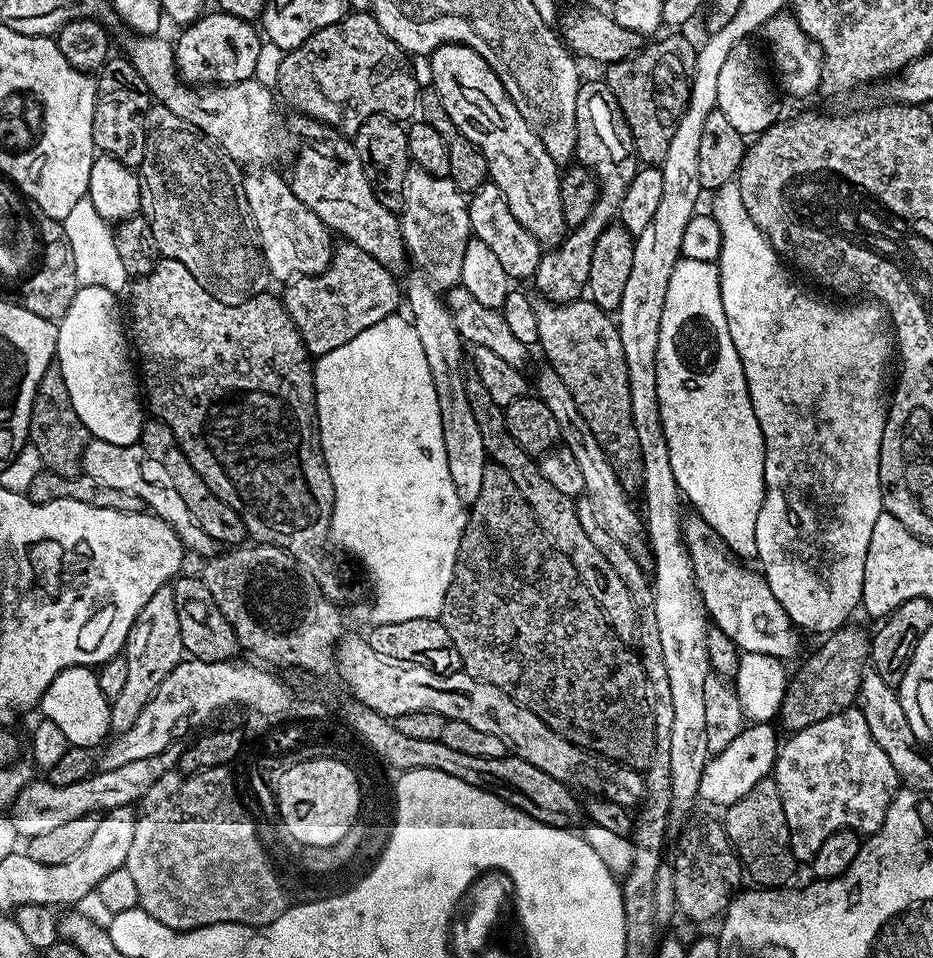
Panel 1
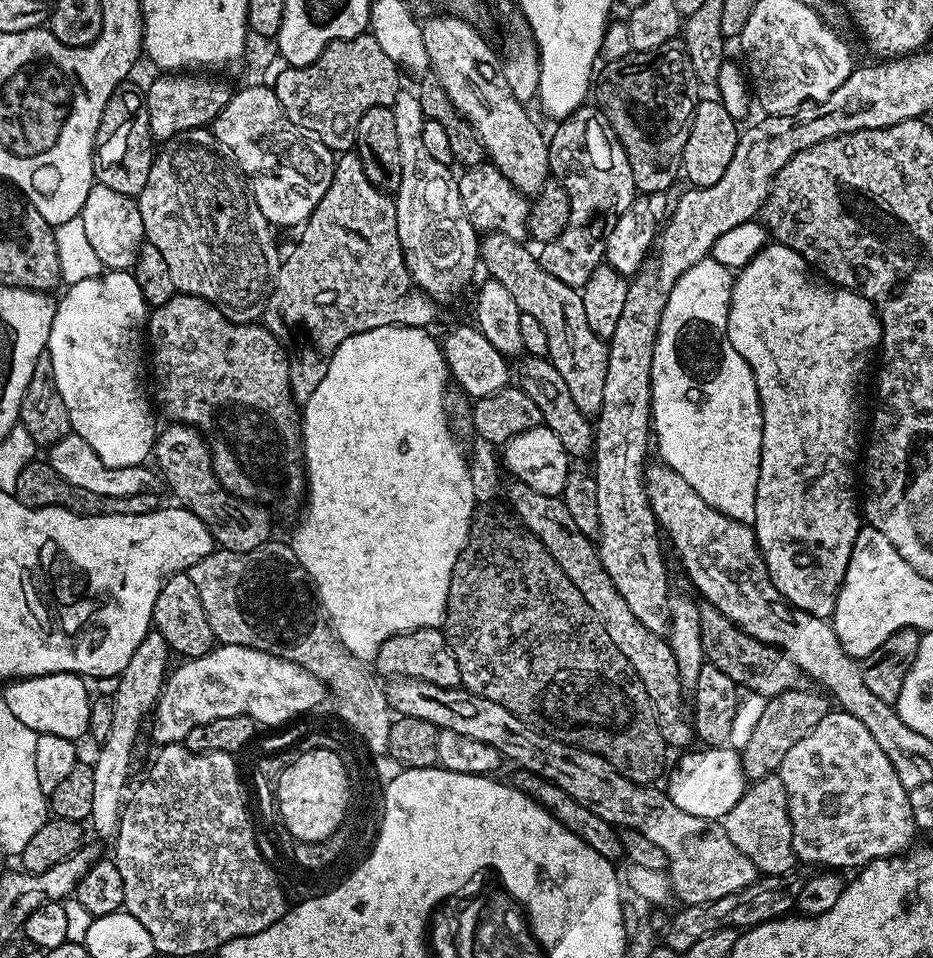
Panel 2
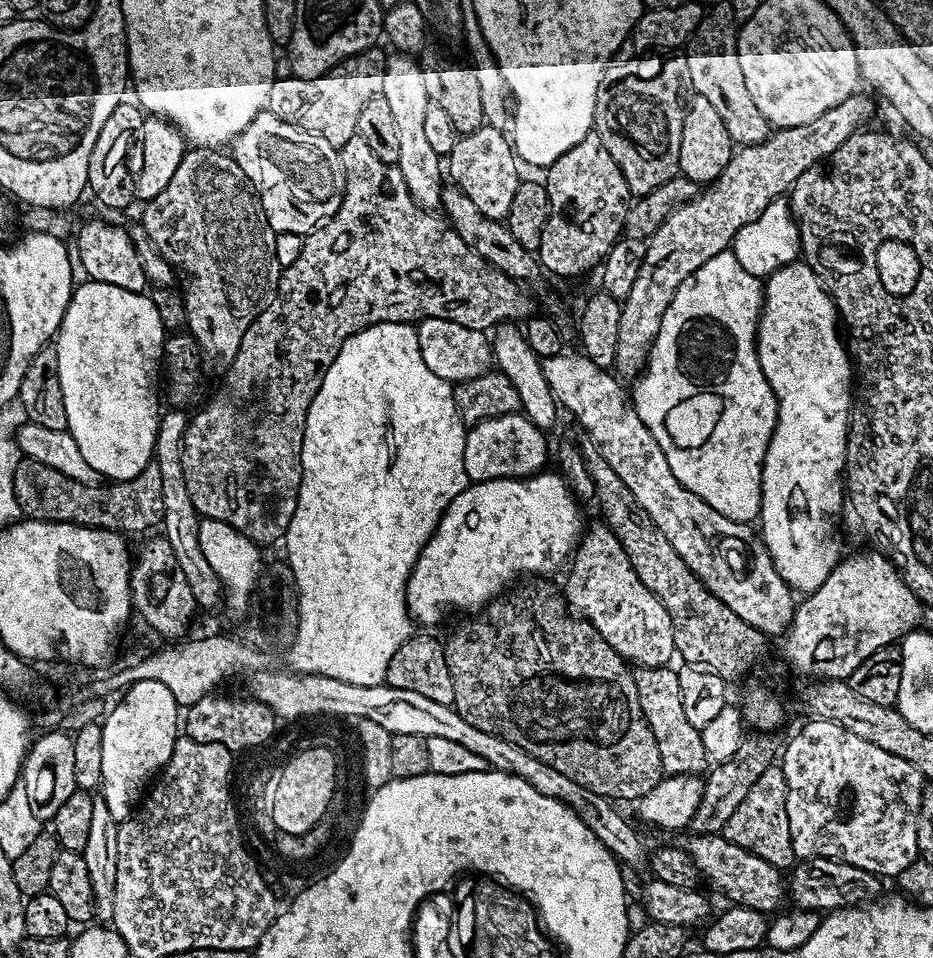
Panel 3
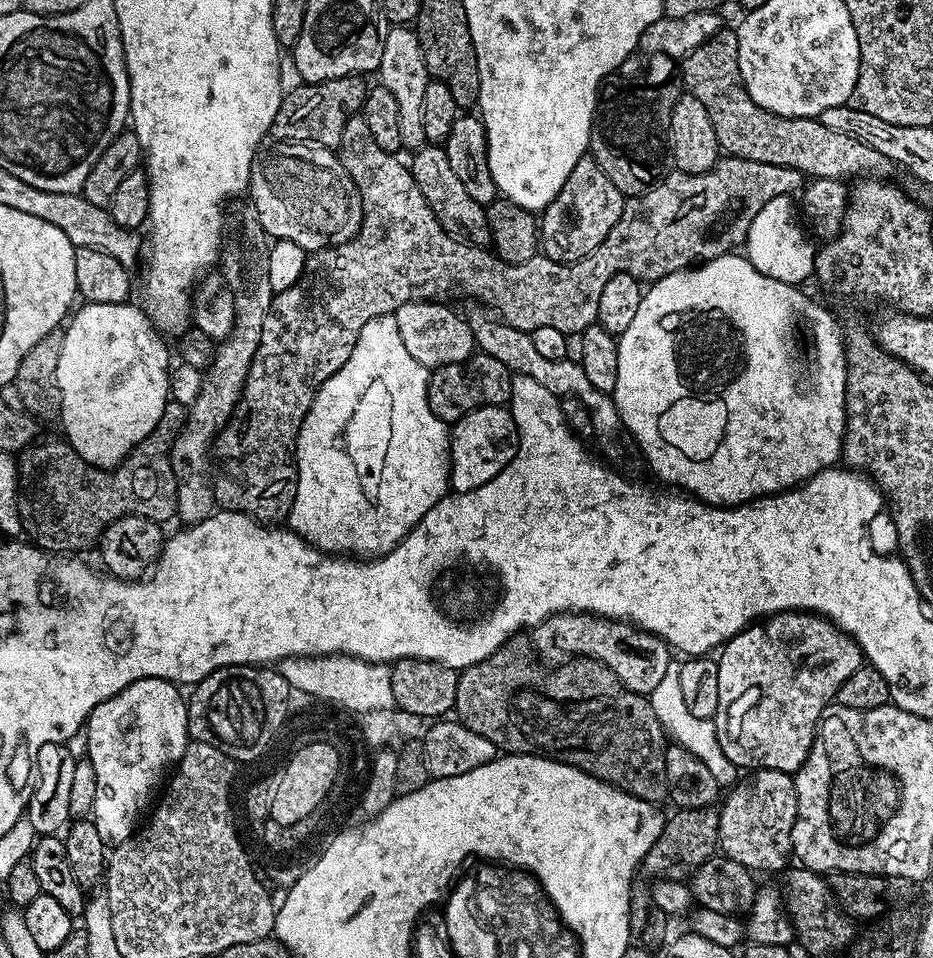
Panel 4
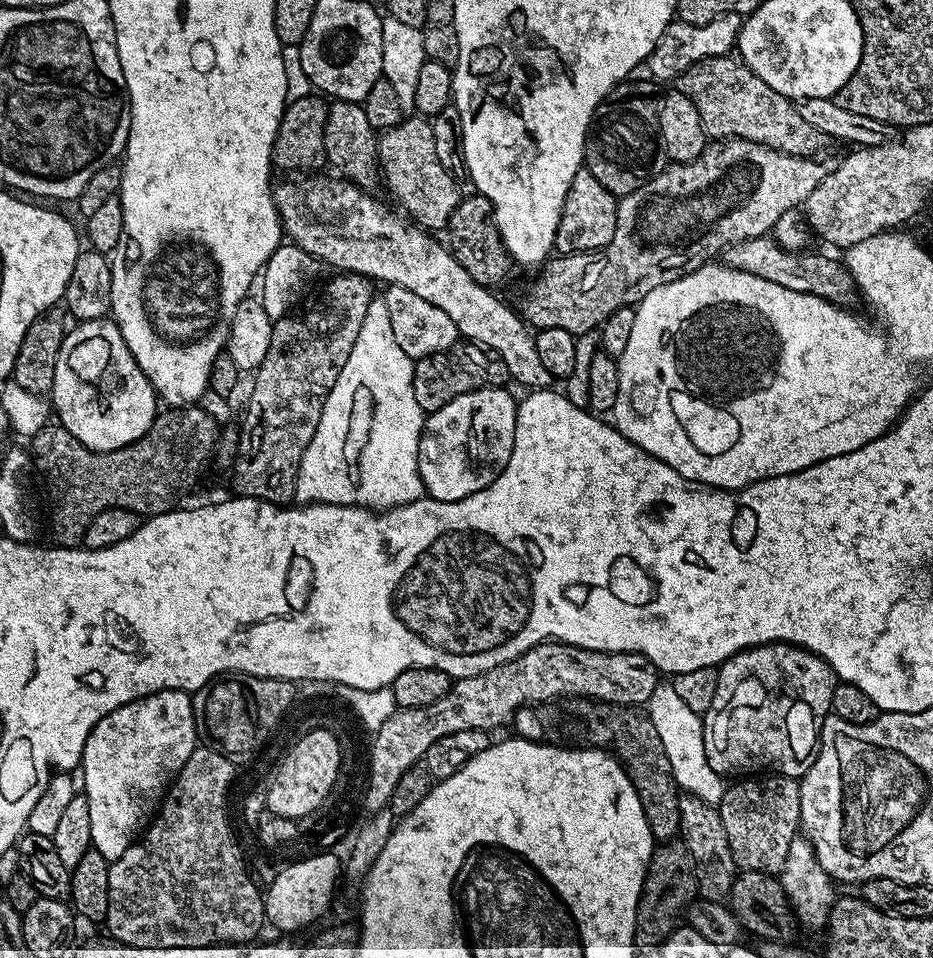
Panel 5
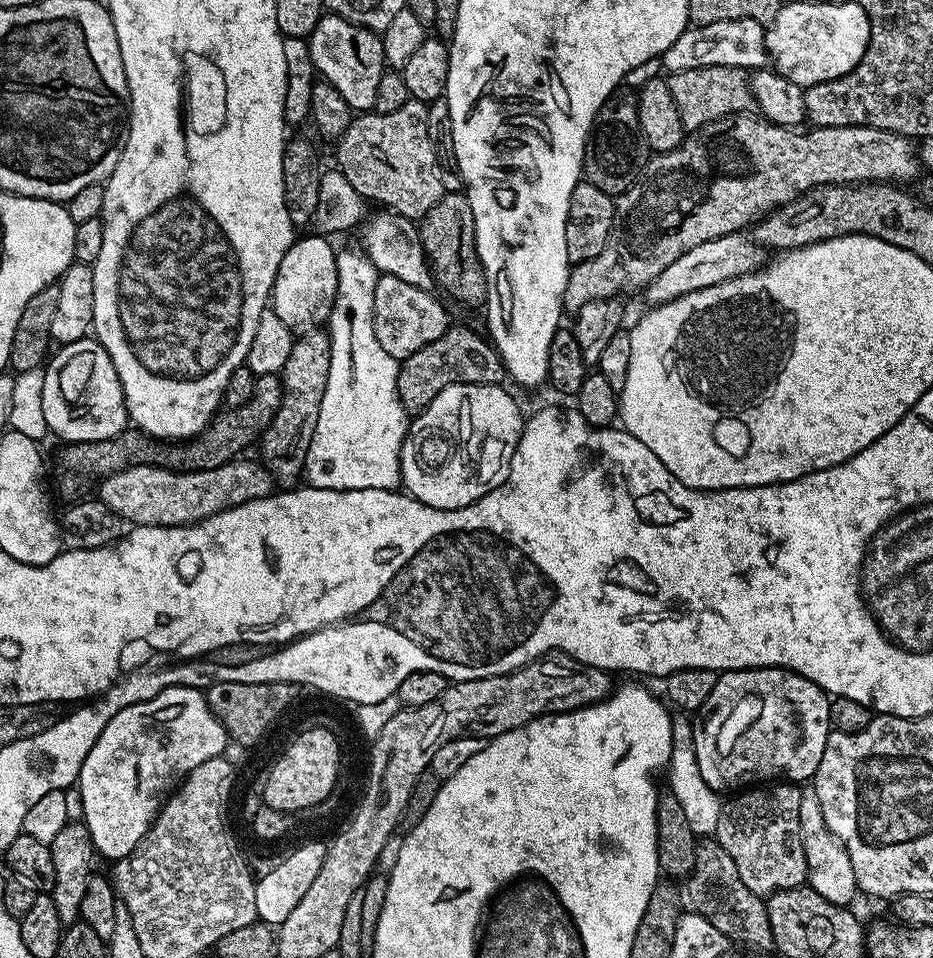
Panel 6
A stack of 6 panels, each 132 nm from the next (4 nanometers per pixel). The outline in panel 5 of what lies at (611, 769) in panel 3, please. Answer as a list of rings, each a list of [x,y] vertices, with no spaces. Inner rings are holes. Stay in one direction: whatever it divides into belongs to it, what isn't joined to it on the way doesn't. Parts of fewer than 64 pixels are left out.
[[[565,698],[518,709],[514,717],[515,724],[515,735],[522,740],[533,740],[539,744],[602,748],[611,752],[623,764],[636,795],[642,802],[644,823],[650,826],[653,837],[660,842],[672,842],[677,839],[680,831],[681,793],[676,787],[676,779],[670,770],[670,758],[666,758],[662,738],[658,738],[658,730],[654,730],[654,722],[650,722],[650,718],[643,711],[623,704],[602,704],[599,700]]]

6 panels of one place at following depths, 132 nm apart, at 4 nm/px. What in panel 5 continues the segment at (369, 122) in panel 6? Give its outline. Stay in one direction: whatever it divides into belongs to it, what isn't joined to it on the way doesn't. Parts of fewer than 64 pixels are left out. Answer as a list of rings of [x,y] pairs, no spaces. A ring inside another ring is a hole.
[[[419,114],[409,115],[398,126],[387,129],[379,137],[380,170],[392,196],[409,212],[411,219],[425,230],[447,229],[448,219],[462,199],[457,177],[451,176],[438,158],[434,146],[431,119]]]

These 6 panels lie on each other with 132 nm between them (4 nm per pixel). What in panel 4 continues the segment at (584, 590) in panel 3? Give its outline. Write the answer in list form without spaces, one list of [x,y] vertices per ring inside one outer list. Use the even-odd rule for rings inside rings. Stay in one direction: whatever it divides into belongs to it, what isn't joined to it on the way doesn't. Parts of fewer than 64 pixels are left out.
[[[559,612],[531,629],[531,647],[535,655],[548,666],[567,664],[573,658],[584,657],[602,662],[632,692],[648,696],[662,677],[670,671],[670,649],[663,640],[640,631],[639,627],[618,620],[605,620],[582,612]]]

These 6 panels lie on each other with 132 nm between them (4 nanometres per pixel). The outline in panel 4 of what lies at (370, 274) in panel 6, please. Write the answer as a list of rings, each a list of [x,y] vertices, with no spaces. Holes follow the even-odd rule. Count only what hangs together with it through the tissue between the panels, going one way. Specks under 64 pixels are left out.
[[[395,315],[370,318],[366,326],[362,326],[362,334],[358,334],[358,342],[354,342],[354,350],[350,350],[350,358],[336,371],[325,384],[316,391],[314,402],[302,422],[302,430],[296,443],[296,497],[290,510],[286,524],[291,531],[300,536],[308,544],[313,544],[320,552],[329,554],[347,554],[352,558],[379,558],[394,548],[402,538],[412,533],[412,528],[424,517],[433,506],[449,491],[450,488],[450,428],[447,423],[430,410],[428,401],[429,369],[422,366],[402,342],[402,334],[398,334],[398,322]]]

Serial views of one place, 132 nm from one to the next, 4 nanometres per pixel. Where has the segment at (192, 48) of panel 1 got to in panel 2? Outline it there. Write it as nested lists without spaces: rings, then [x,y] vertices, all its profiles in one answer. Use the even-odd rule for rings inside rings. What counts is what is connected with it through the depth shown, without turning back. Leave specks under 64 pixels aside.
[[[160,74],[144,92],[146,114],[153,141],[163,142],[195,128],[208,128],[217,114],[226,106],[230,95],[220,80],[211,80],[208,74]]]

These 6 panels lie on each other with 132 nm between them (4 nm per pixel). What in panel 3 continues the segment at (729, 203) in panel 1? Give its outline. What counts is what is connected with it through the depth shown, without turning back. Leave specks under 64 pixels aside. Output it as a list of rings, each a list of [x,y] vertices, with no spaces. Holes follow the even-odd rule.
[[[805,262],[787,264],[774,274],[770,274],[763,281],[764,305],[760,307],[760,325],[756,327],[756,357],[762,366],[762,374],[766,374],[766,382],[770,382],[770,390],[776,399],[776,425],[772,431],[770,442],[766,446],[766,454],[762,462],[762,482],[760,483],[760,514],[758,517],[758,532],[768,548],[770,558],[782,574],[782,578],[796,594],[807,594],[818,590],[822,582],[834,570],[834,566],[841,559],[840,544],[836,541],[836,519],[840,516],[840,507],[846,504],[846,481],[844,474],[845,448],[848,445],[848,422],[854,399],[854,371],[853,361],[849,357],[845,337],[842,335],[841,319],[837,313],[835,302],[824,288],[822,281],[816,276],[811,266]]]

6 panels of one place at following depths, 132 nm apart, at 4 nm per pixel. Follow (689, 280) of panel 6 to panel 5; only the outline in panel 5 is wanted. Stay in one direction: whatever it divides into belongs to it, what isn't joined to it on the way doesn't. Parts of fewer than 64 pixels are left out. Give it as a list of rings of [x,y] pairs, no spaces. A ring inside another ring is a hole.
[[[771,235],[744,240],[740,244],[730,244],[722,253],[723,263],[740,272],[766,278],[772,285],[786,286],[786,290],[798,290],[814,294],[823,300],[831,300],[837,306],[847,305],[854,293],[854,281],[848,269],[839,259],[831,260],[828,256],[819,256],[813,250],[802,252],[785,252]]]

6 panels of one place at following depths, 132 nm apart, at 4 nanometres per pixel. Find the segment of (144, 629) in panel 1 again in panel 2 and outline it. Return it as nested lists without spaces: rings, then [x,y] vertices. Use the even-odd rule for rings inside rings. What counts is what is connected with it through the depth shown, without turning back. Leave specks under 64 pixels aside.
[[[149,631],[148,636],[142,638],[138,650],[134,650],[134,658],[130,658],[126,670],[115,681],[116,693],[112,692],[110,696],[113,704],[110,734],[98,744],[96,760],[91,761],[94,770],[94,806],[90,817],[90,828],[92,824],[93,830],[108,842],[115,841],[120,829],[120,814],[124,810],[126,793],[129,791],[128,771],[132,768],[132,750],[136,746],[144,715],[148,716],[155,709],[164,690],[165,679],[170,672],[168,656],[170,649],[166,638],[162,638],[160,632]]]

